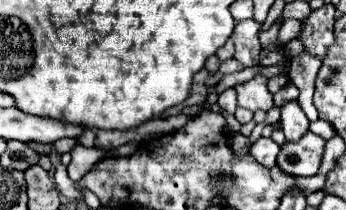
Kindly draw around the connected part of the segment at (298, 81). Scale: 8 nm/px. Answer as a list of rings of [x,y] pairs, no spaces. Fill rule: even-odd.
[[[301,52],[299,56],[295,56],[289,68],[289,78],[299,88],[299,106],[311,122],[319,118],[317,108],[313,106],[313,88],[315,88],[315,78],[319,68],[321,68],[321,58],[309,52]]]

